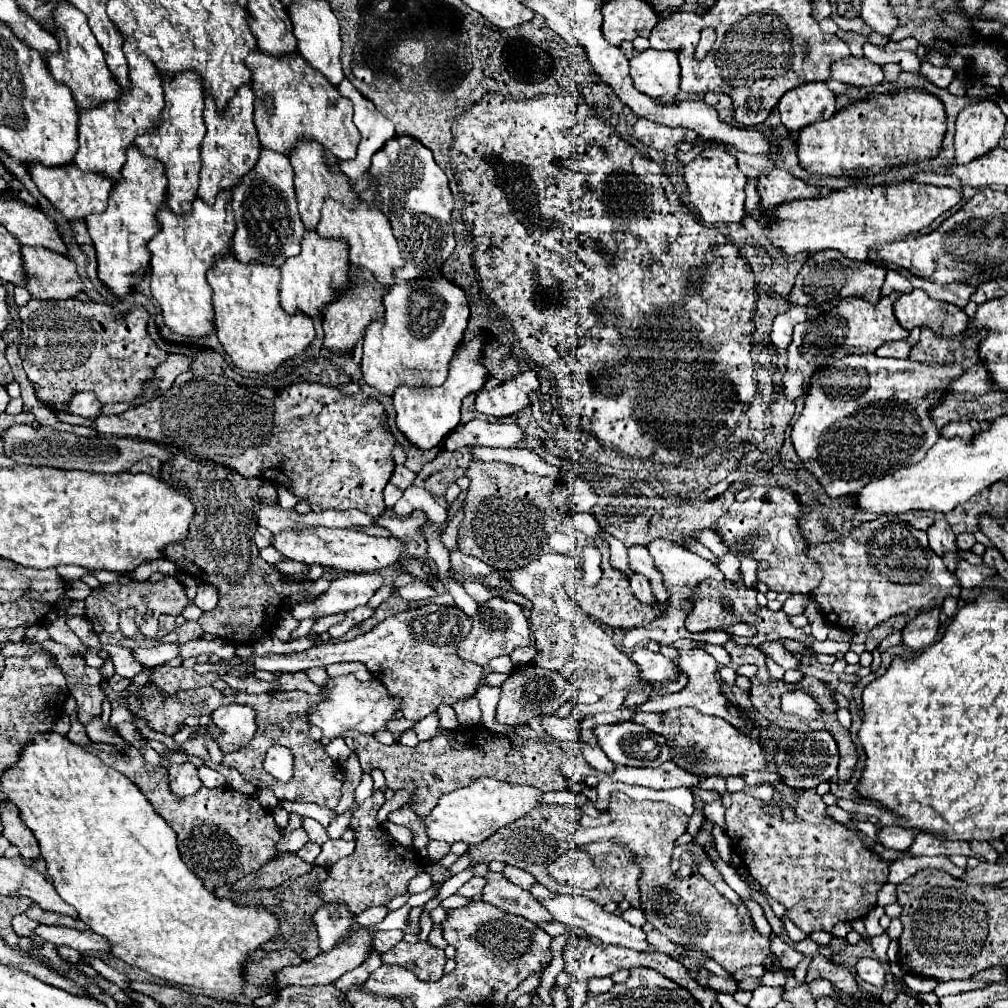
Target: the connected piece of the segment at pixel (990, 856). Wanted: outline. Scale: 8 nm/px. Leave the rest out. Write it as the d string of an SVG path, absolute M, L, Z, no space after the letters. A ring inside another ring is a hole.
M973 841L973 843L969 843L969 847L971 847L973 855L977 855L977 857L983 857L983 859L987 859L987 861L997 861L997 859L999 859L999 853L991 847L991 843Z

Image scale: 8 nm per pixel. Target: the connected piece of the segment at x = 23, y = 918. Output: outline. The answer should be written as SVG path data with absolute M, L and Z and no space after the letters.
M25 913L13 917L13 929L15 929L19 935L23 935L23 937L33 935L33 927L37 927L37 922L29 919Z

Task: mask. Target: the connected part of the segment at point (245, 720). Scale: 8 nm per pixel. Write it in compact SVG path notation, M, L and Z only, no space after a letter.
M227 705L213 711L213 723L223 731L221 737L217 737L217 745L223 753L237 751L239 747L245 747L255 731L257 731L257 715L249 705Z

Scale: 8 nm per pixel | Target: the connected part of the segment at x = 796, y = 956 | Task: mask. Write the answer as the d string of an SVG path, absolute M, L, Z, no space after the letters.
M785 947L785 953L783 953L783 955L785 955L785 957L783 957L783 961L781 961L781 963L783 963L783 967L785 967L785 969L789 969L789 971L793 971L793 969L795 969L803 959L805 959L805 957L803 957L803 953L795 951L793 947Z

